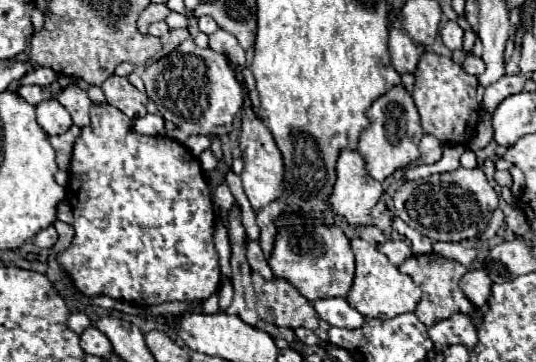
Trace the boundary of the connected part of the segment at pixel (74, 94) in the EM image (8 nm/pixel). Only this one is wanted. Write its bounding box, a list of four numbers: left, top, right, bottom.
[57,86,91,128]

